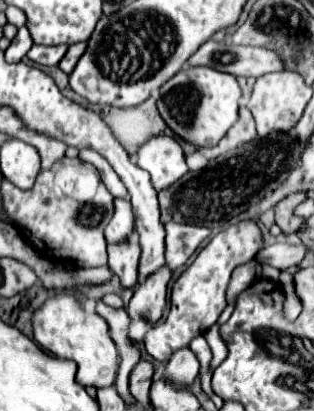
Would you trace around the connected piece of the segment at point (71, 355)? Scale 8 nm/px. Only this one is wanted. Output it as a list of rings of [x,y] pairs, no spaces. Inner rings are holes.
[[[66,292],[48,298],[40,310],[34,312],[34,338],[36,342],[58,358],[74,360],[78,364],[78,384],[106,388],[114,386],[118,372],[118,350],[108,334],[108,324],[98,314],[88,314],[82,310],[80,302]]]

